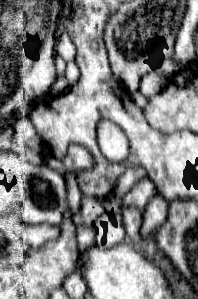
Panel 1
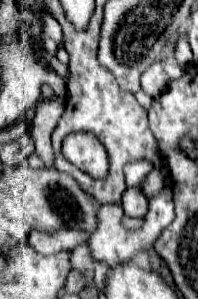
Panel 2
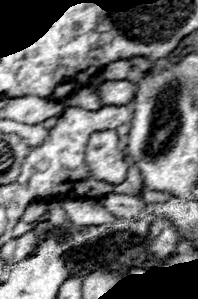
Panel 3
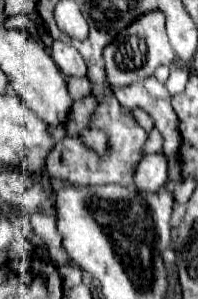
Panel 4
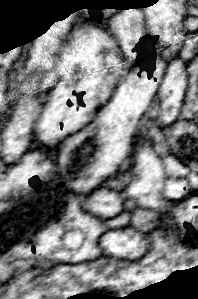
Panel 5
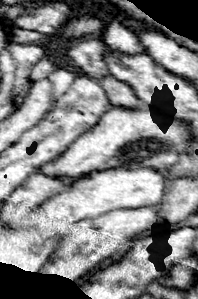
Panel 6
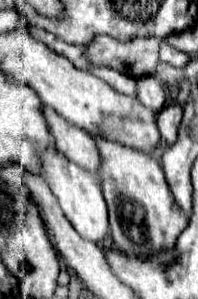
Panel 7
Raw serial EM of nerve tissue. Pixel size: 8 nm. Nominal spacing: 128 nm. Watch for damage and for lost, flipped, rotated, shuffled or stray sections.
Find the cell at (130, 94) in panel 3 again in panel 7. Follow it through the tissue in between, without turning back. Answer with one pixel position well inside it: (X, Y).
(169, 121)

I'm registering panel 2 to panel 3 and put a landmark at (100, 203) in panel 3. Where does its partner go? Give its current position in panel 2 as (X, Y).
(49, 130)

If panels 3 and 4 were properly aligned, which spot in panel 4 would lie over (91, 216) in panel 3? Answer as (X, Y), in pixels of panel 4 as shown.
(40, 117)

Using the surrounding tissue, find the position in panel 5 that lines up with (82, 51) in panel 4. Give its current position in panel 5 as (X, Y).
(185, 99)

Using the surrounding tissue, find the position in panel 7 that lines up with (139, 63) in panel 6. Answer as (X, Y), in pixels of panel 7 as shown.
(195, 158)

